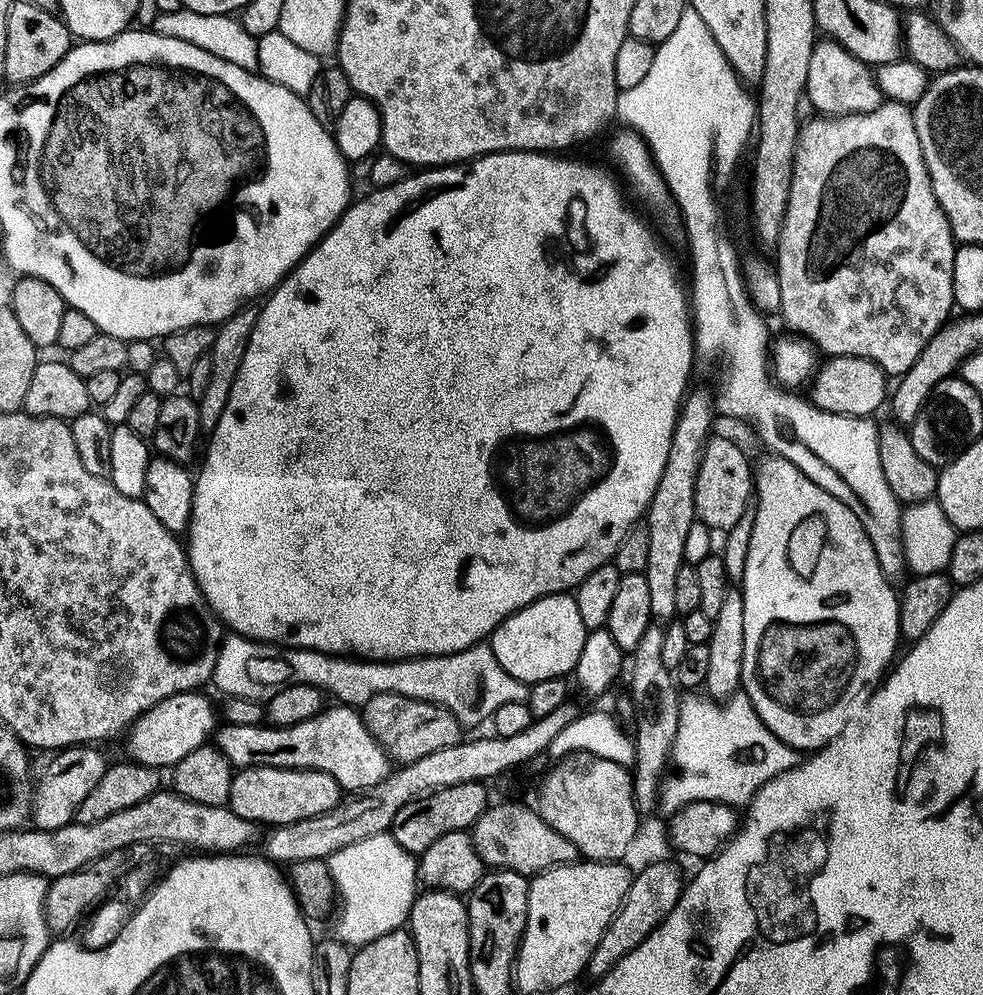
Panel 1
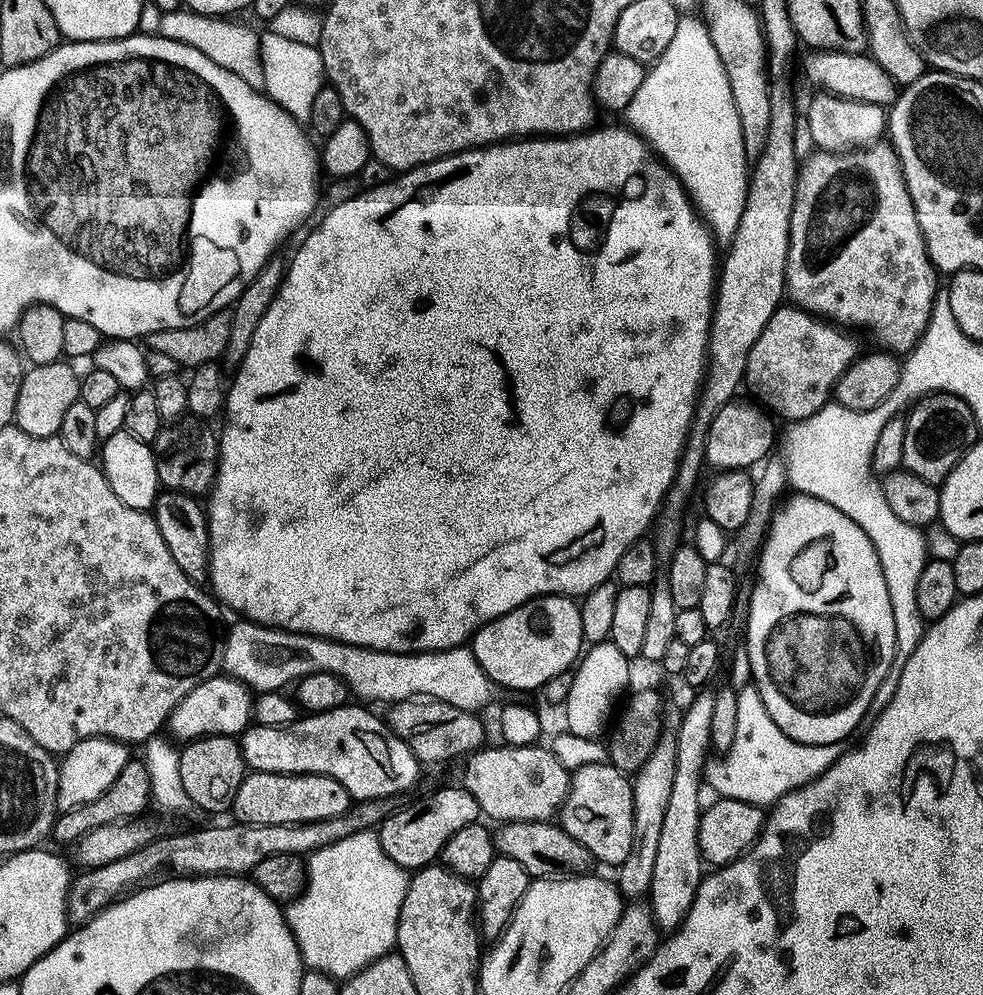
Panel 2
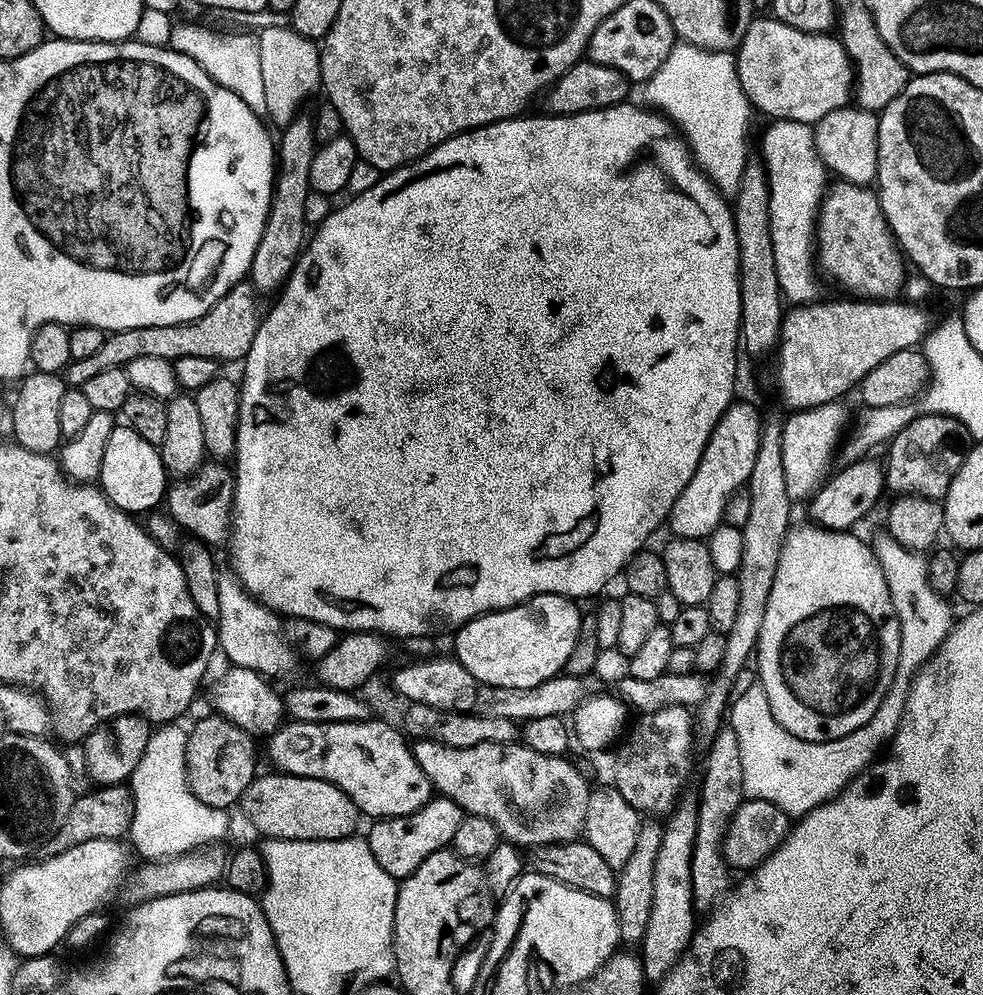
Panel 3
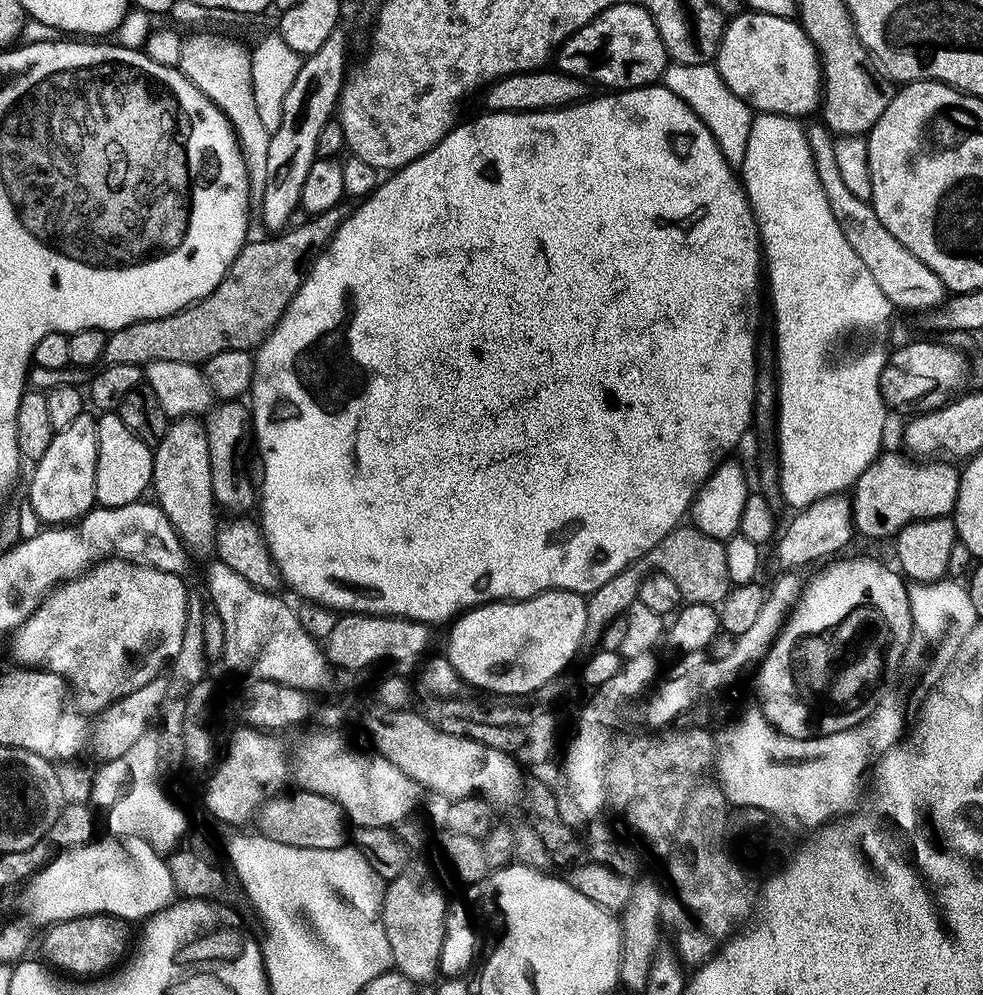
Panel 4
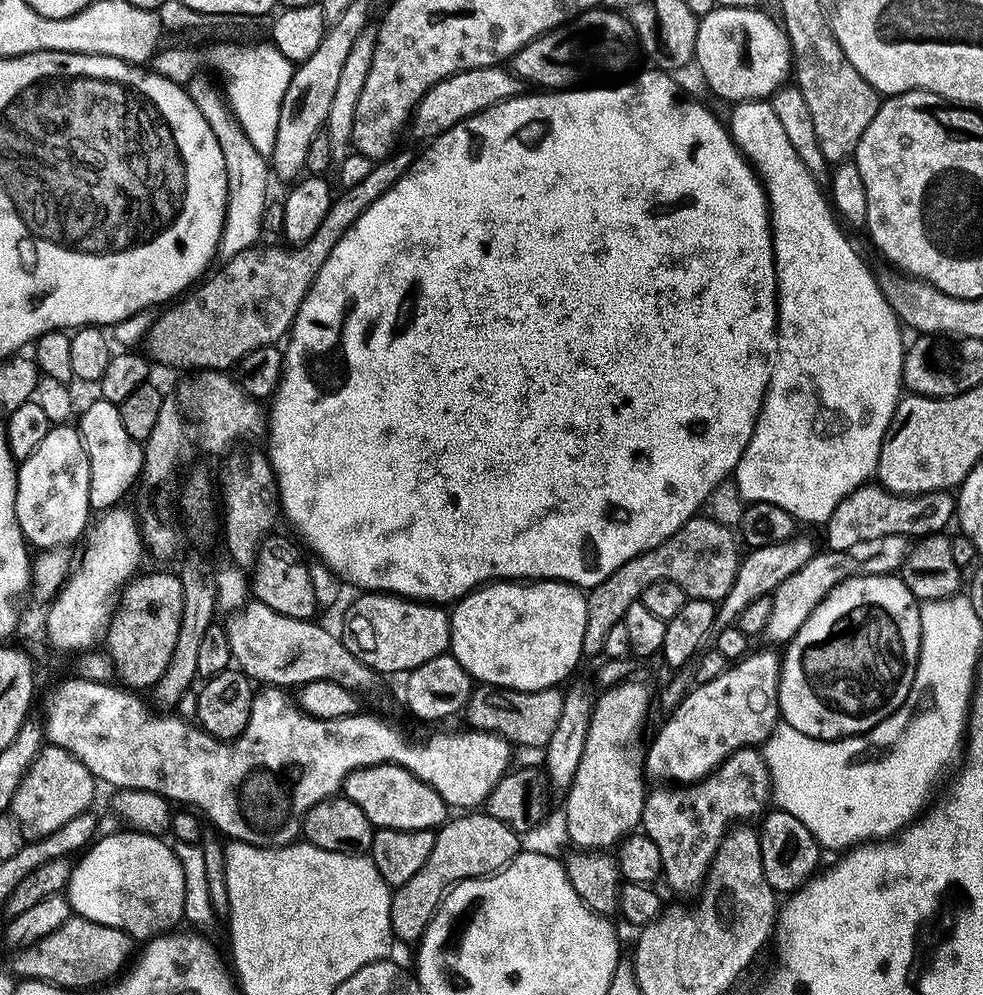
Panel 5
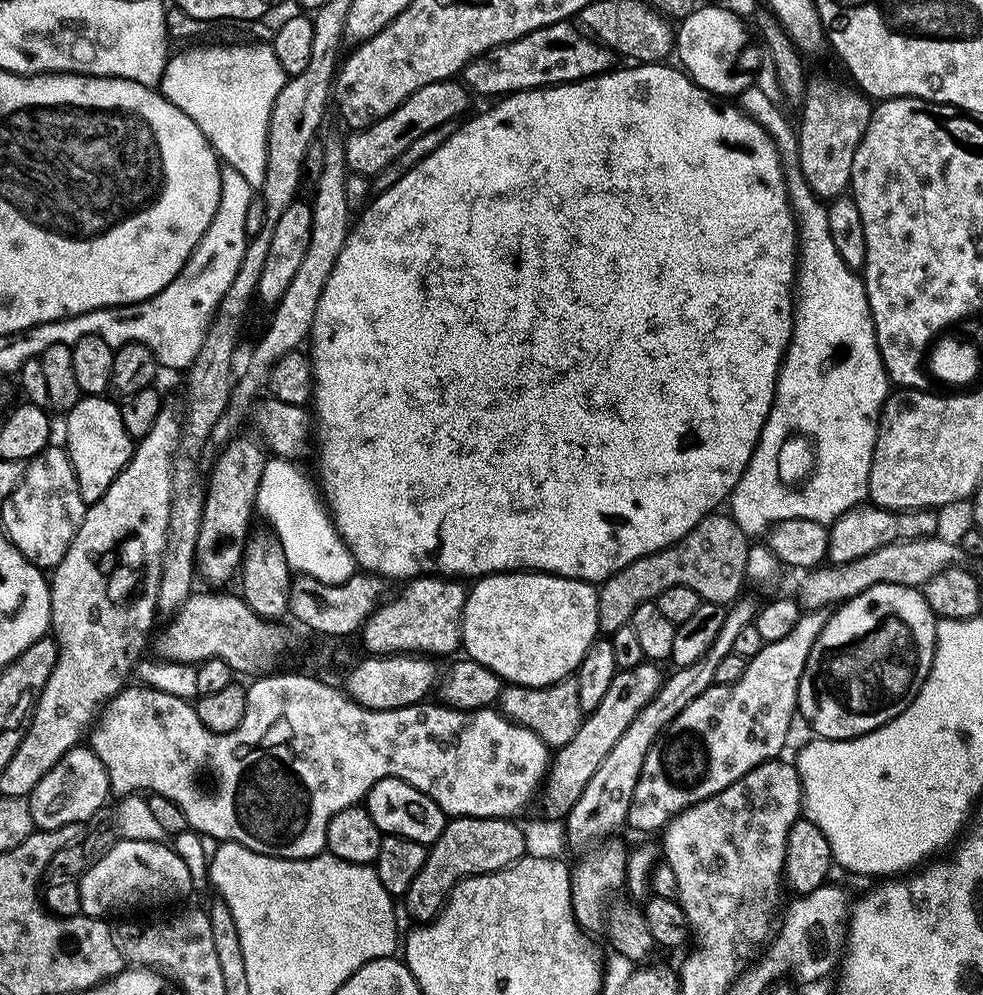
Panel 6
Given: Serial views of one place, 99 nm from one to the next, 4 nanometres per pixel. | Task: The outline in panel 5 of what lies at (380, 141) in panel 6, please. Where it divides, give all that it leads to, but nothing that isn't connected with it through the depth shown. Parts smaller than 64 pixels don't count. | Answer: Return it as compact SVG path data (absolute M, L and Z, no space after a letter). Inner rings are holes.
M499 64L454 74L438 82L420 99L414 113L414 123L411 125L412 136L416 140L424 140L423 142L431 141L446 130L458 126L463 120L469 120L474 114L500 104L503 100L513 100L521 95L525 88L524 81L517 78L511 67Z

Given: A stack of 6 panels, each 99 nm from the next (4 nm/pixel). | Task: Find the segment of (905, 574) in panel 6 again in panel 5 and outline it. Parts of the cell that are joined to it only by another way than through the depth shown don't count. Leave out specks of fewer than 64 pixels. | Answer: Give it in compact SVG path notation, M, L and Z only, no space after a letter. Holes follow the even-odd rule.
M886 534L882 538L866 538L866 542L858 542L858 546L850 546L850 550L817 551L816 555L802 566L802 570L794 570L786 582L777 586L772 593L772 609L770 622L766 622L762 636L772 644L787 645L788 641L798 634L802 622L814 614L816 607L823 602L826 594L834 590L843 580L855 576L891 576L899 573L904 566L910 547L909 537Z

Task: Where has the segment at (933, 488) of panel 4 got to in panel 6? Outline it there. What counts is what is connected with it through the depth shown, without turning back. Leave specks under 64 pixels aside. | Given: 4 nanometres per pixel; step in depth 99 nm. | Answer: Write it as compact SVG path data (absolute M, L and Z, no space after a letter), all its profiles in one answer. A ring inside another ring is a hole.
M861 502L855 508L843 512L837 520L832 521L828 528L828 554L827 559L833 564L845 564L854 562L874 550L878 550L887 544L893 544L899 540L925 540L928 536L937 535L940 520L935 511L927 508L913 508L911 510L901 510L892 512L889 508L877 508L871 502Z

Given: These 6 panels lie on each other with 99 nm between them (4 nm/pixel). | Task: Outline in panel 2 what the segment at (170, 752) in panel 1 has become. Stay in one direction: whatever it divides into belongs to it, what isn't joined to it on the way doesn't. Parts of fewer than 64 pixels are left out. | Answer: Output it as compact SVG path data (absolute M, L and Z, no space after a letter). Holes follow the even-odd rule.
M217 674L206 678L168 715L167 731L176 742L197 740L203 736L239 737L253 723L252 701L254 692L241 680L227 674Z

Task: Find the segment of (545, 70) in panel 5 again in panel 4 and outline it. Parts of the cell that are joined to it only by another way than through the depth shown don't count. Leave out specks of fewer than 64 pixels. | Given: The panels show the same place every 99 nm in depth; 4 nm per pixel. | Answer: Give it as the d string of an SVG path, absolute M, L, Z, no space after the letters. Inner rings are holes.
M613 2L606 10L602 10L590 22L586 22L586 26L582 26L564 39L564 43L559 45L554 53L555 60L555 67L565 72L567 76L576 76L593 85L605 84L608 87L605 89L608 90L645 88L648 84L655 84L663 77L664 69L670 63L668 51L658 34L658 26L654 26L654 18L645 8L634 2L628 4Z

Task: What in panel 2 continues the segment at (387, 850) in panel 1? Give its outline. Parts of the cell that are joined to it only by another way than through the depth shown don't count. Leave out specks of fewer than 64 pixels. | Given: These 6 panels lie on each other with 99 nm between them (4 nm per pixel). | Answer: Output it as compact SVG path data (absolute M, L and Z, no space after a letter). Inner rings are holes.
M365 830L355 832L338 842L334 842L325 848L319 848L317 852L309 852L306 857L306 879L304 888L300 896L295 901L287 905L286 919L290 930L296 939L296 945L300 951L301 958L304 959L305 965L313 972L322 972L333 978L347 978L360 972L370 962L378 958L389 955L396 948L396 931L398 930L398 914L402 910L402 898L406 898L408 889L409 873L405 869L399 868L396 863L382 850L379 835L375 831Z

